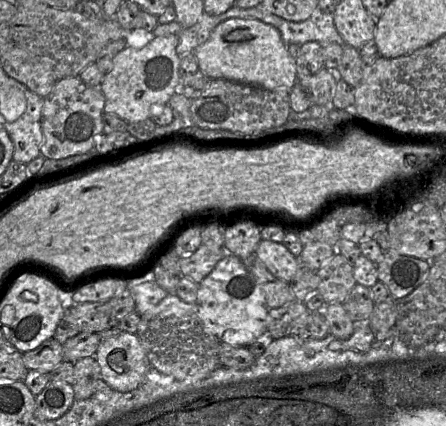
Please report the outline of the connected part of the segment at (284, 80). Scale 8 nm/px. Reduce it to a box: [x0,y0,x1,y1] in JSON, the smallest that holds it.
[194,18,297,91]

